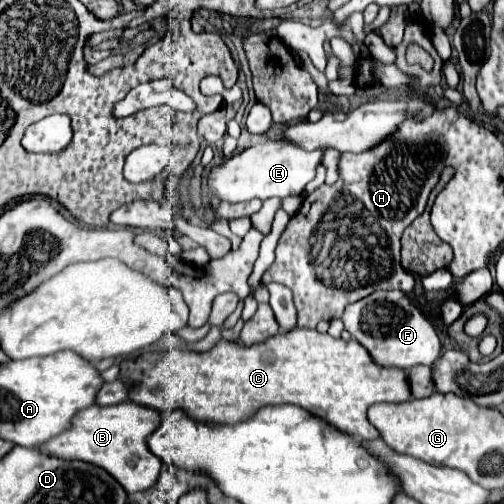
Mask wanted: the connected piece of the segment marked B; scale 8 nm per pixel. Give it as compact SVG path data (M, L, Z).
M132 401L118 403L112 407L92 405L90 409L82 409L70 421L70 429L58 437L46 441L46 445L36 445L34 449L66 459L66 461L86 461L106 469L124 489L126 493L146 491L150 489L160 475L162 461L150 453L146 447L146 437L160 425L160 413L156 409L146 409Z

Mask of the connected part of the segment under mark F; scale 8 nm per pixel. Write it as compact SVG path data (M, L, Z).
M376 291L368 297L348 305L344 309L342 323L344 323L344 329L352 335L352 339L362 343L366 347L366 351L370 353L370 357L374 359L374 363L378 363L382 367L410 369L414 365L432 365L440 355L440 339L438 339L432 323L402 291Z

